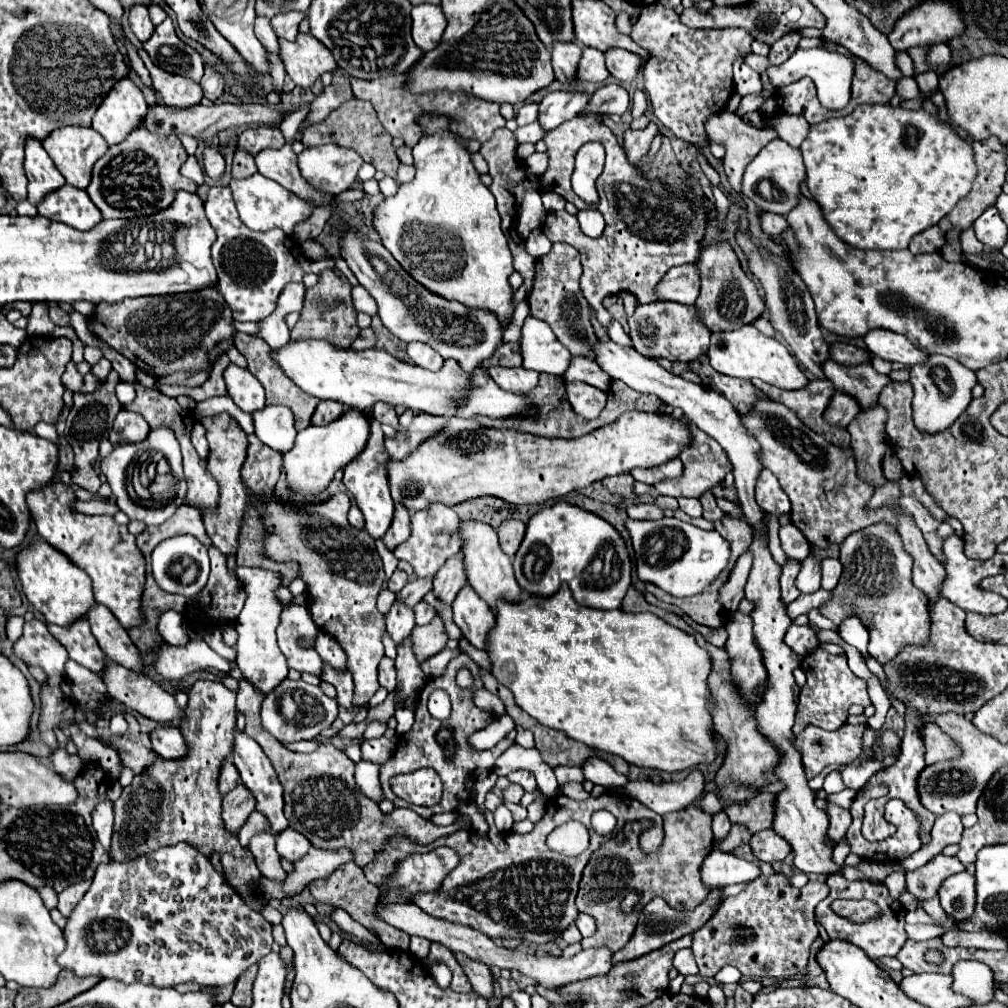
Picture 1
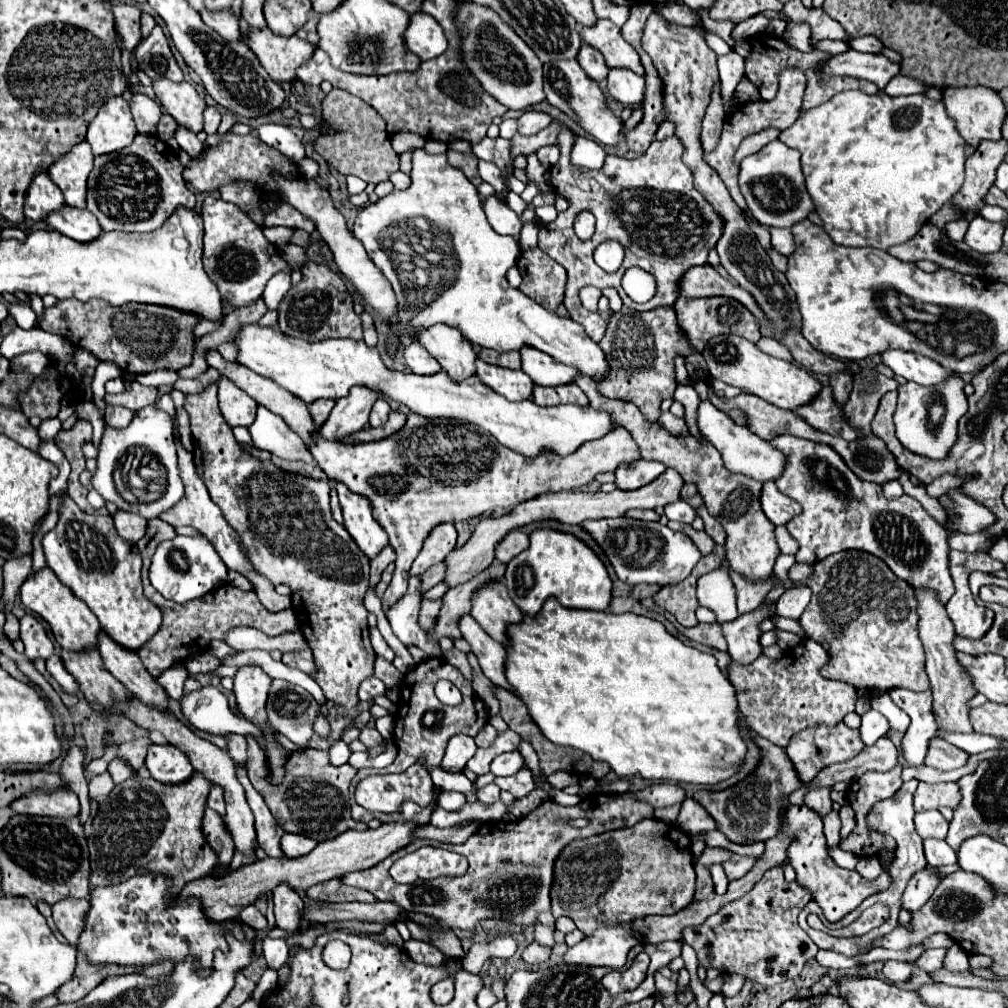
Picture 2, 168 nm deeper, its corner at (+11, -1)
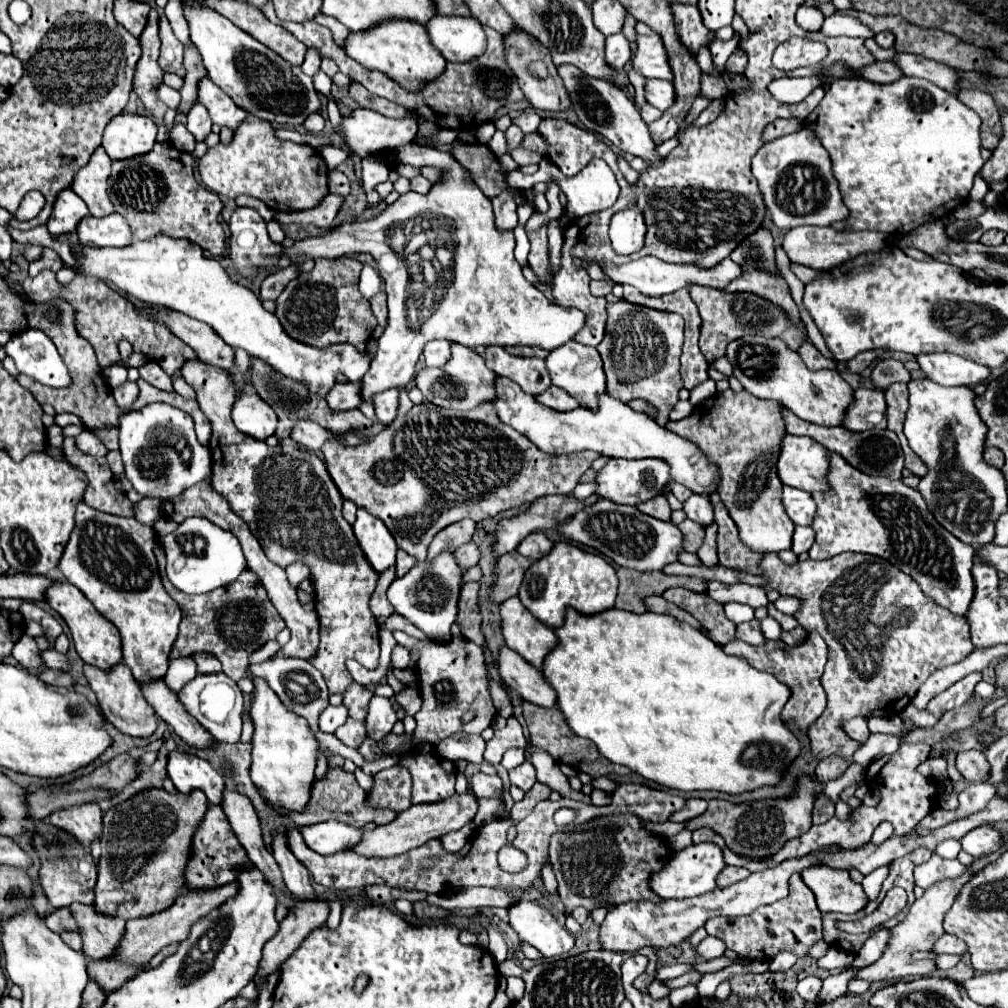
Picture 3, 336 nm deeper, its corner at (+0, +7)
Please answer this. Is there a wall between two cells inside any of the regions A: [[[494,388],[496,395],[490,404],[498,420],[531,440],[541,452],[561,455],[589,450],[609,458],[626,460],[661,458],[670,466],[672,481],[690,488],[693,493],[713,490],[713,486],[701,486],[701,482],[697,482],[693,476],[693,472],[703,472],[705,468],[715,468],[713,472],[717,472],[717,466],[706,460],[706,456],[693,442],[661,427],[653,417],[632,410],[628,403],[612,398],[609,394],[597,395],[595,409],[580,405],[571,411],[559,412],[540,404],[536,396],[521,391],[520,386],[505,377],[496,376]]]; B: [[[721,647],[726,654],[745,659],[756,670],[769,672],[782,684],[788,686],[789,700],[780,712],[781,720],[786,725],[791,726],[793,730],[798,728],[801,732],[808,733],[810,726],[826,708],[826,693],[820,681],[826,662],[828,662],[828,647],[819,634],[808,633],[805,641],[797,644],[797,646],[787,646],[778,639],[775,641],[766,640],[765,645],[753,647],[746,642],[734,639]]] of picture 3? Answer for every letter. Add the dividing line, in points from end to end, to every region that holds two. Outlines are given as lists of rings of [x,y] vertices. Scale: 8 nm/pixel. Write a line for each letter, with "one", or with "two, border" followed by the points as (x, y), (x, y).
A: one
B: one

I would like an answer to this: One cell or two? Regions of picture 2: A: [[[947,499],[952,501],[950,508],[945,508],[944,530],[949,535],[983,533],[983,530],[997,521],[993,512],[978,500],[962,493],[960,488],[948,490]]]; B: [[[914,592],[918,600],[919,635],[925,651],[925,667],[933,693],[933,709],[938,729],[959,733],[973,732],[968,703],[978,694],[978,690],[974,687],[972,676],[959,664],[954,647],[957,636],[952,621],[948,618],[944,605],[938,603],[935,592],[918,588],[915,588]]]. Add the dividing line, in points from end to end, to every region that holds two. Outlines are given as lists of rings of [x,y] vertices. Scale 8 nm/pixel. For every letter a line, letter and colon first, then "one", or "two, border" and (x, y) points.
A: one
B: one

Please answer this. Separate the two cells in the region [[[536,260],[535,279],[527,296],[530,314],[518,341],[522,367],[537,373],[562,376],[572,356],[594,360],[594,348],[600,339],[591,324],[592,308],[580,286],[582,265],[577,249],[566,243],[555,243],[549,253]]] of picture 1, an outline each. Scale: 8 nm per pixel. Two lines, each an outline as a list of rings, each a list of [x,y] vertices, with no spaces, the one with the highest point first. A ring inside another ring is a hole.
[[[566,243],[552,244],[549,253],[539,257],[536,264],[535,279],[531,292],[527,296],[530,315],[546,321],[554,335],[572,356],[586,357],[594,360],[594,348],[600,342],[591,324],[589,302],[583,296],[580,286],[582,265],[580,254],[572,245]]]
[[[527,316],[521,330],[522,367],[537,373],[562,376],[572,357],[546,321]]]

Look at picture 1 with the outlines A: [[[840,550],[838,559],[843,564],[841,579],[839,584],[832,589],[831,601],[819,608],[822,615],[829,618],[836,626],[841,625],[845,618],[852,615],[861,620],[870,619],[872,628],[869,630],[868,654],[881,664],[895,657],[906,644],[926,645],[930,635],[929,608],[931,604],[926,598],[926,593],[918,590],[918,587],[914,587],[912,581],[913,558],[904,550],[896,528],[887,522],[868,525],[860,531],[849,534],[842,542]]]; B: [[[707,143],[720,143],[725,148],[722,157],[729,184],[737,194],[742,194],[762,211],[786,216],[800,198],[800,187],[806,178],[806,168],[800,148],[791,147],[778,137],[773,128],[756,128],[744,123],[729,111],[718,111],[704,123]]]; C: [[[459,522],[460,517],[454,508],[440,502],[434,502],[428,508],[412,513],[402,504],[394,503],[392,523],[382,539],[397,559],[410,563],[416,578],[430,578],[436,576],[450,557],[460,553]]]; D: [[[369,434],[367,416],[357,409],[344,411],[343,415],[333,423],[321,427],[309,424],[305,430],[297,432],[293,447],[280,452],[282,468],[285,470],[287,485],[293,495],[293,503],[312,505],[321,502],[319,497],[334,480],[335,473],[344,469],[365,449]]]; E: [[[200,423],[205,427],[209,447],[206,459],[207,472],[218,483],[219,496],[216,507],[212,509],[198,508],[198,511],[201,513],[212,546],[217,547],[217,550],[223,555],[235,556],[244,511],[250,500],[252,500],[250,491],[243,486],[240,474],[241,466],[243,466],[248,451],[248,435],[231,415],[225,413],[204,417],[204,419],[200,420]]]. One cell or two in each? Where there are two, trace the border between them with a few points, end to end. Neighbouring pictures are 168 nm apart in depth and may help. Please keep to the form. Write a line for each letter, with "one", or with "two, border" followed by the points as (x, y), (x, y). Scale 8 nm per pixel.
A: one
B: two, border (778, 137), (773, 138), (744, 169), (740, 180), (740, 190), (742, 193)
C: two, border (411, 513), (409, 515), (409, 536), (391, 549)
D: one
E: one

